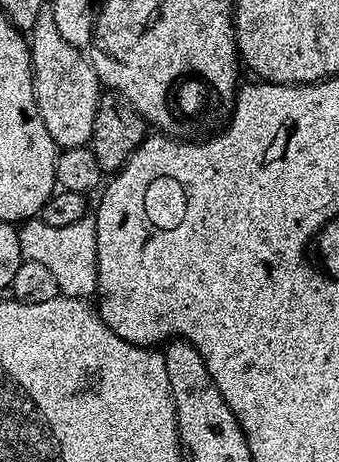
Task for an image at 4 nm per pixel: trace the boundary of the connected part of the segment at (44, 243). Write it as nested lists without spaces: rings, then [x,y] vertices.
[[[85,217],[74,225],[46,225],[34,218],[19,224],[20,254],[25,260],[38,261],[51,272],[57,282],[59,294],[65,299],[91,300],[98,285],[98,237],[96,220]]]

